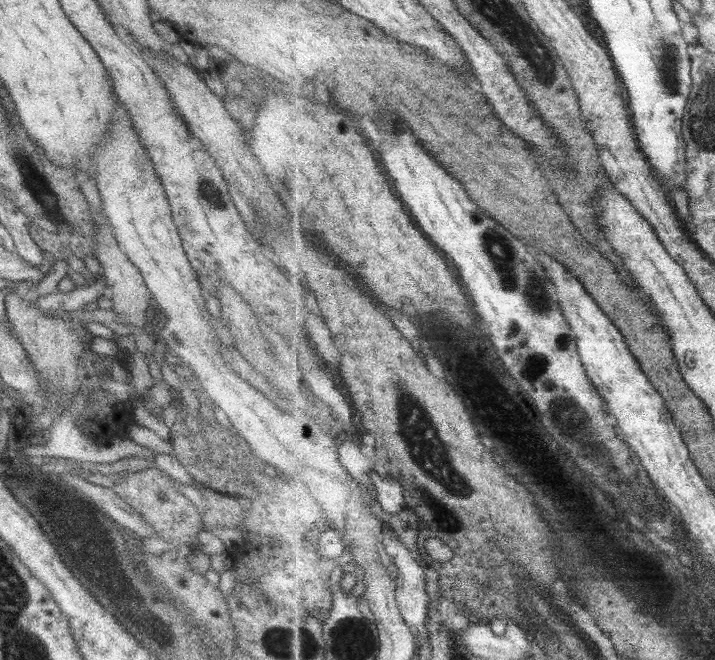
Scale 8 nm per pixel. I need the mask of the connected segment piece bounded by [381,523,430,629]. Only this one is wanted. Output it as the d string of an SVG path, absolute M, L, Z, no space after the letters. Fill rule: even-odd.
M386 523L382 524L382 544L386 554L398 567L396 597L405 622L418 629L428 623L430 617L427 574L413 558L411 550L401 542L399 534Z

